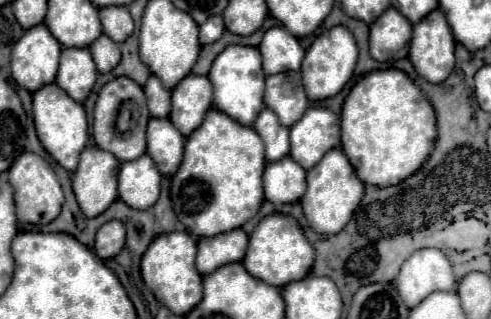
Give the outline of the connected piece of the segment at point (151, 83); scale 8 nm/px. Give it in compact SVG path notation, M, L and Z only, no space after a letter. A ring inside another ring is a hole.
M153 74L149 76L149 80L145 84L145 96L147 96L151 116L161 116L161 118L169 116L169 96L171 96L171 92L167 88L163 88L161 80L157 80L157 76L153 76Z

